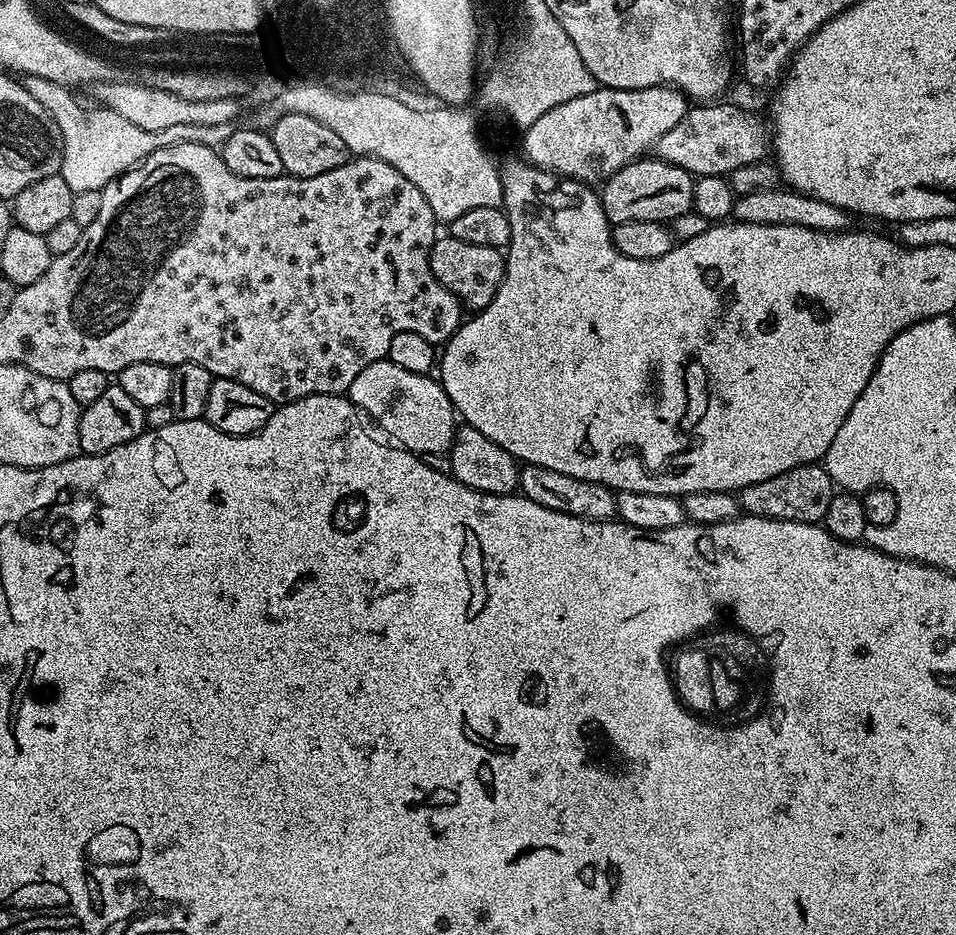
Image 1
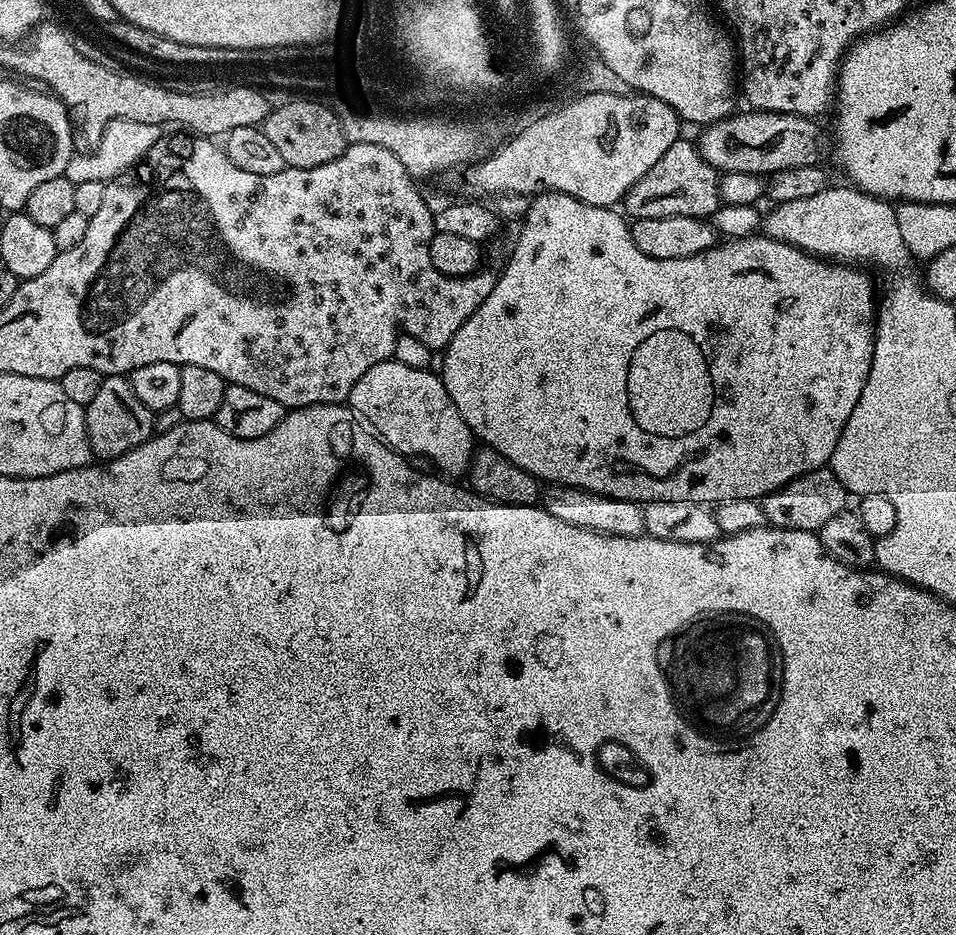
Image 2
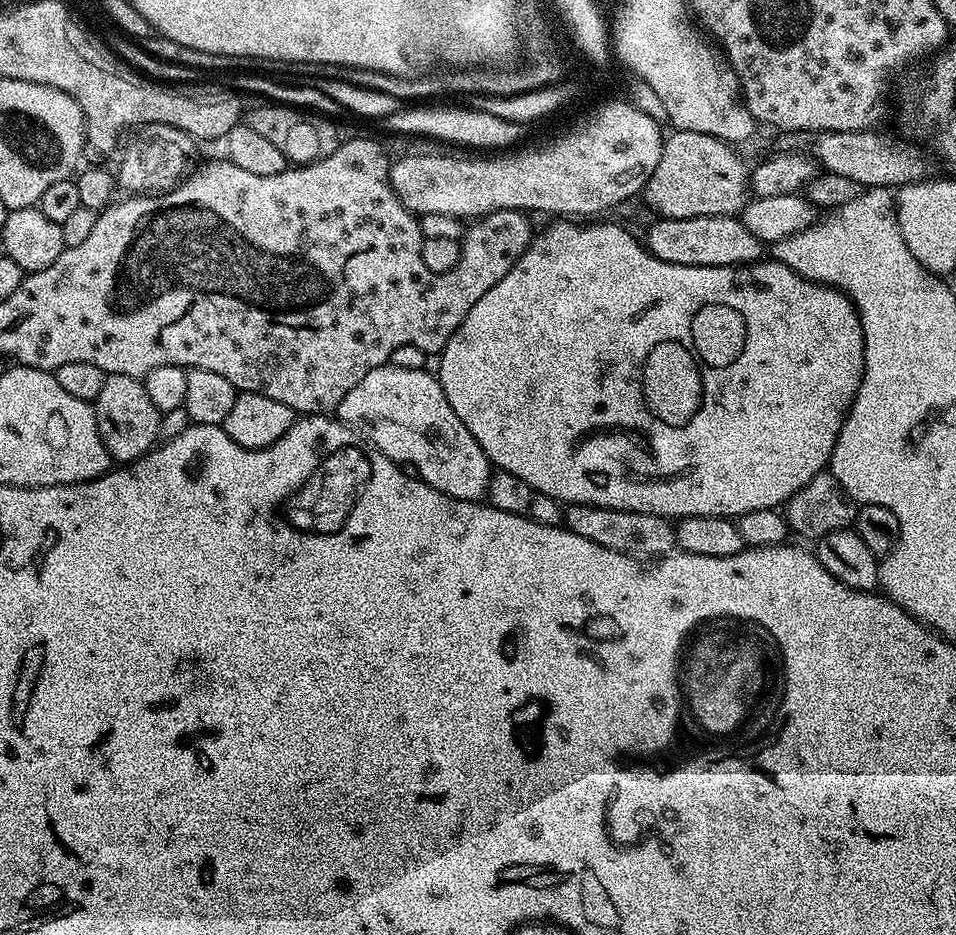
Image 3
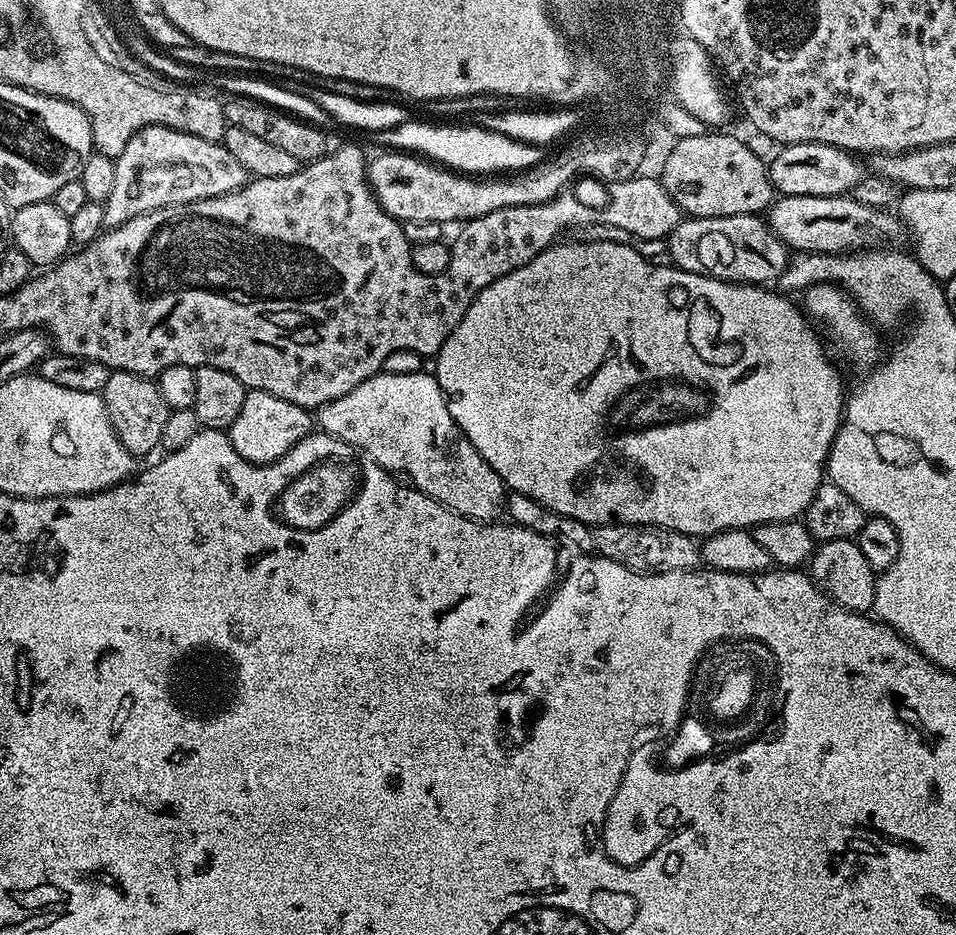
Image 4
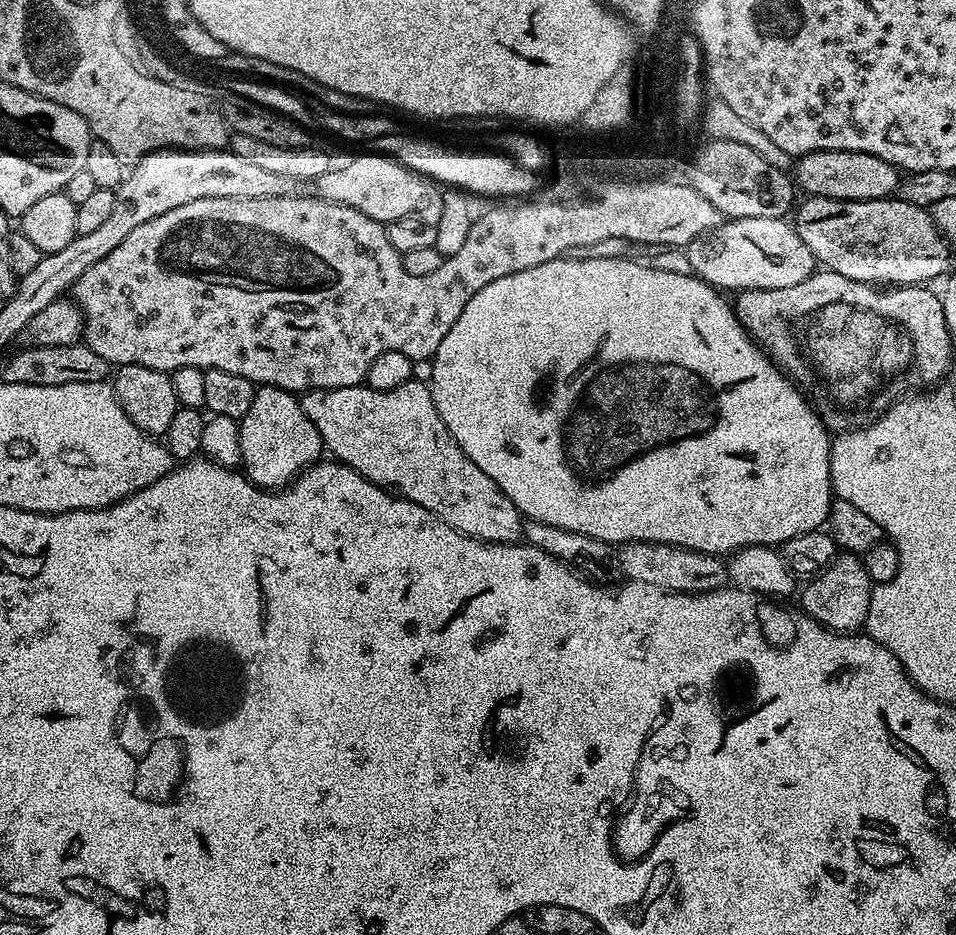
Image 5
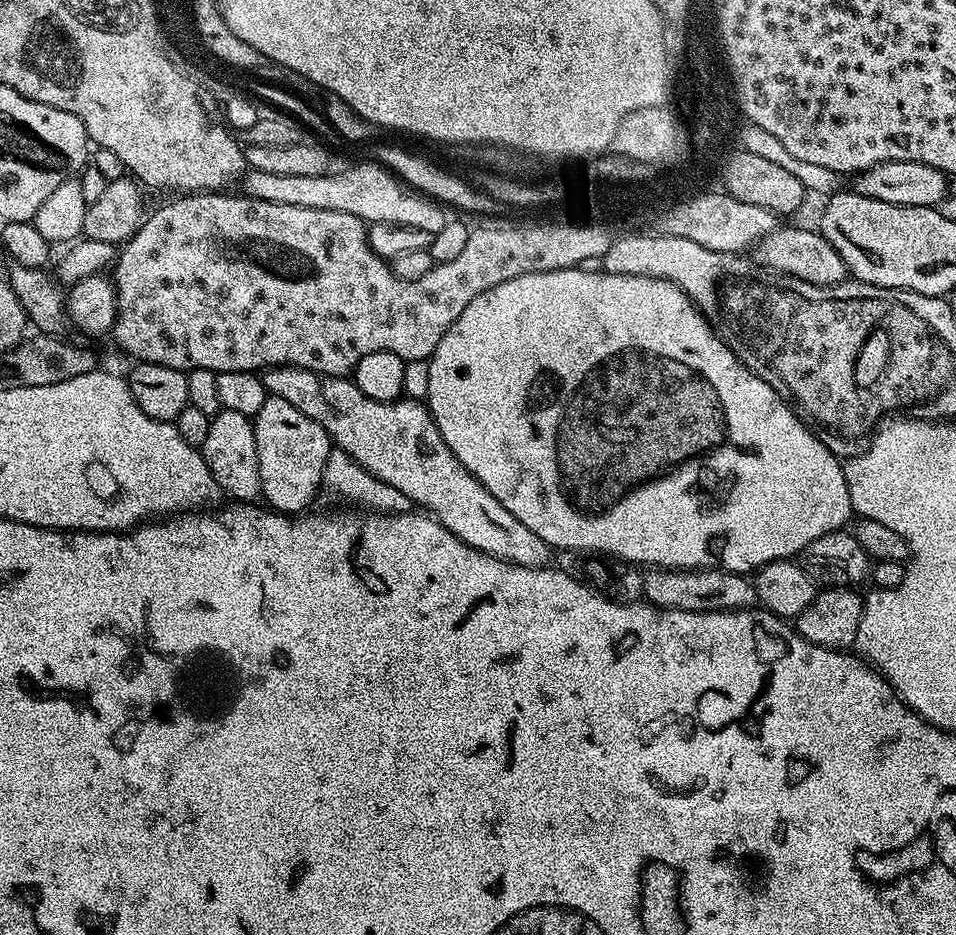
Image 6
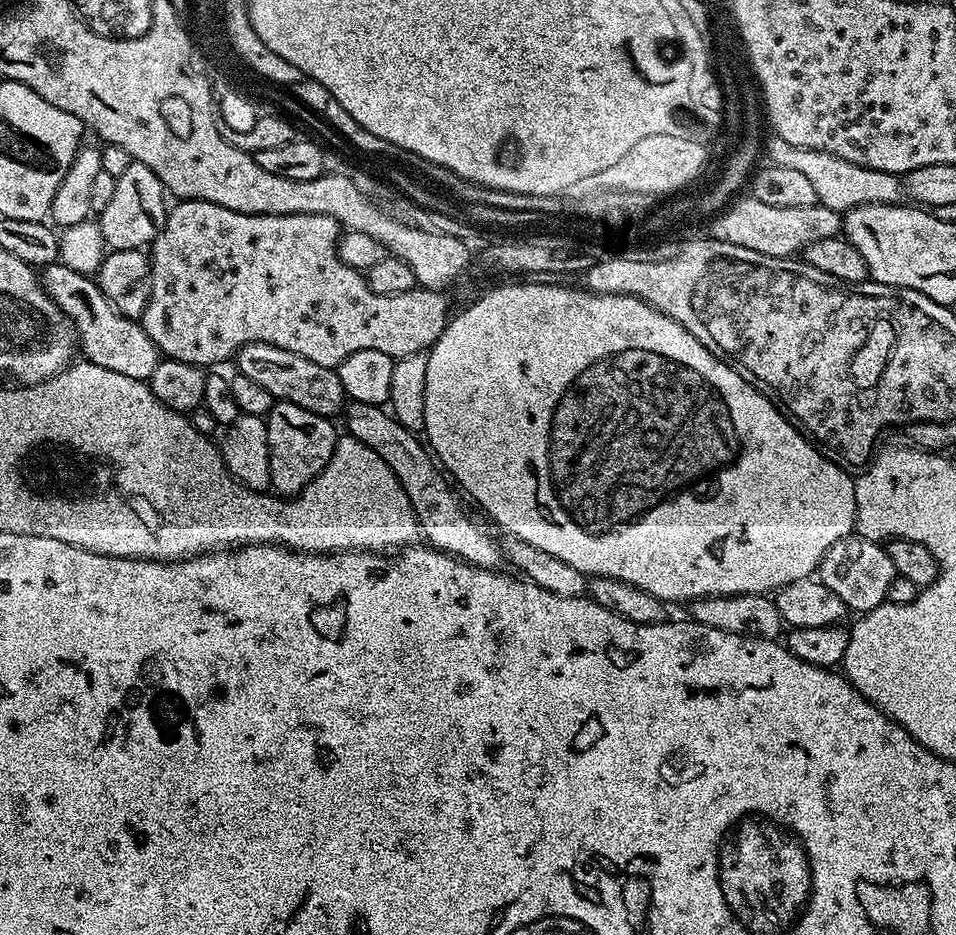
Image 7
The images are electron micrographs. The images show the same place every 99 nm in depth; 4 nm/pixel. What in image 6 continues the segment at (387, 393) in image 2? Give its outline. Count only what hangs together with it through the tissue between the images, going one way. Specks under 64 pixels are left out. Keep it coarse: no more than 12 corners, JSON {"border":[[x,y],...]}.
{"border":[[269,368],[271,395],[474,550],[553,549],[446,446],[421,401]]}

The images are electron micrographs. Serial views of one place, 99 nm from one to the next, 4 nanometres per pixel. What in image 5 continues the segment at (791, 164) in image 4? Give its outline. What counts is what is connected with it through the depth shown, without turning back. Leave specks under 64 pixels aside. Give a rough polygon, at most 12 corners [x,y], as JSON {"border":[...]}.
{"border":[[811,152],[794,164],[801,193],[887,200],[901,169],[861,152]]}

